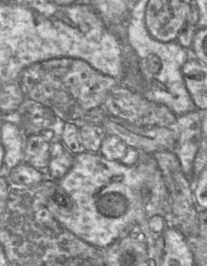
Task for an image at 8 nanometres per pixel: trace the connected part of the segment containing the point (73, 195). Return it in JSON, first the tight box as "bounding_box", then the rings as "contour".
{"bounding_box":[47,151,174,248],"contour":[[[83,151],[74,155],[72,167],[57,180],[57,183],[69,197],[69,204],[59,205],[55,199],[51,198],[47,203],[49,211],[67,230],[93,246],[105,248],[112,244],[132,223],[155,215],[163,217],[166,225],[174,226],[171,198],[154,159],[127,166],[119,161],[106,159],[100,152]]]}

